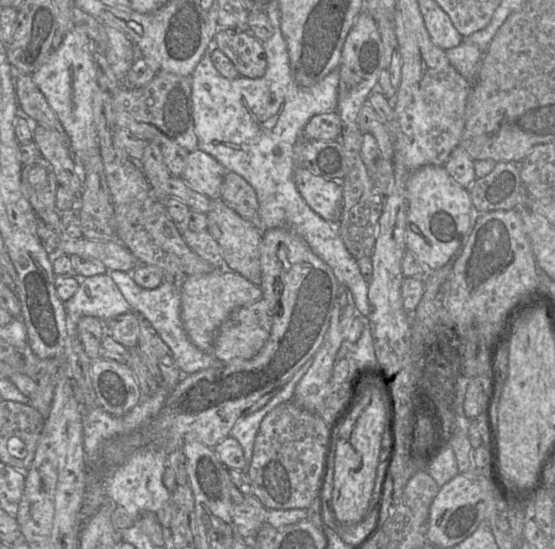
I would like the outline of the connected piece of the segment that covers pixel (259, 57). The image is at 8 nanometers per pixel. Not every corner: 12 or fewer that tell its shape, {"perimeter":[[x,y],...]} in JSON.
{"perimeter":[[219,29],[213,45],[240,76],[264,75],[263,42],[250,31]]}

